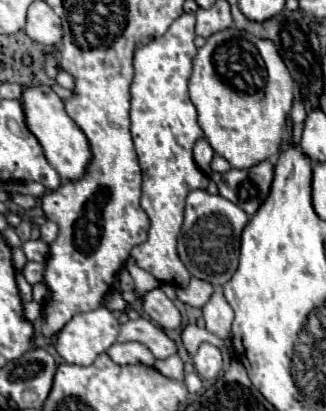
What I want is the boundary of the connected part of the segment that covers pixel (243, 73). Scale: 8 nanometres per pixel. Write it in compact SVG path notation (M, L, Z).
M236 26L216 32L206 40L206 44L194 56L192 74L188 82L190 100L198 110L198 124L206 140L218 156L226 158L234 168L240 170L268 160L280 152L284 140L282 126L289 117L294 98L292 86L292 76L288 74L288 68L284 66L280 54L276 54L276 46L272 46L272 42L268 42L266 38L256 38L254 34L238 30Z

